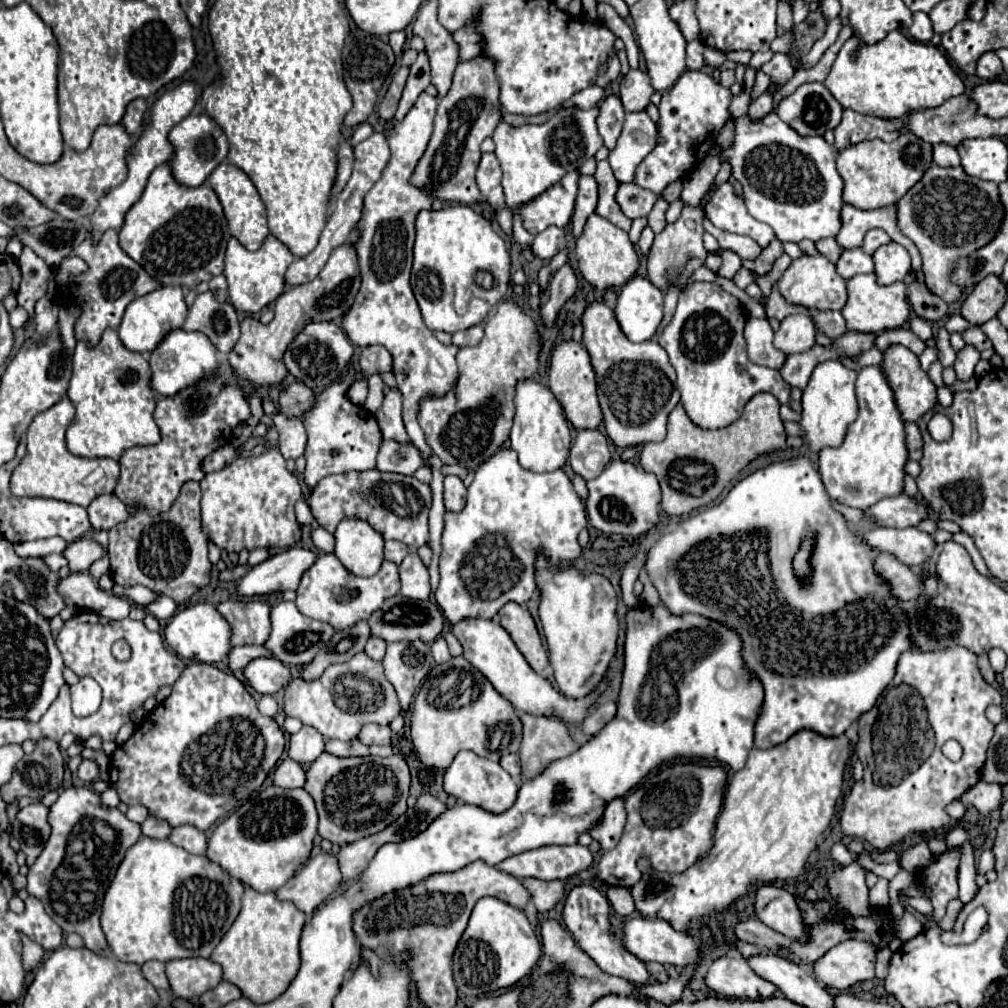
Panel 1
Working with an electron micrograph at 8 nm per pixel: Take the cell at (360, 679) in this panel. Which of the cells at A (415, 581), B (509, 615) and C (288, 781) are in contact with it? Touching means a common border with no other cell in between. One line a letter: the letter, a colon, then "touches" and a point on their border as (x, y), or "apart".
A: apart
B: apart
C: apart

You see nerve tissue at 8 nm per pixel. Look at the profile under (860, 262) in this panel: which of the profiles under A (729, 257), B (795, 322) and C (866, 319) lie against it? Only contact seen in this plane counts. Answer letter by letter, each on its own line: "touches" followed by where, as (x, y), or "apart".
A: apart
B: apart
C: touches (860, 274)

